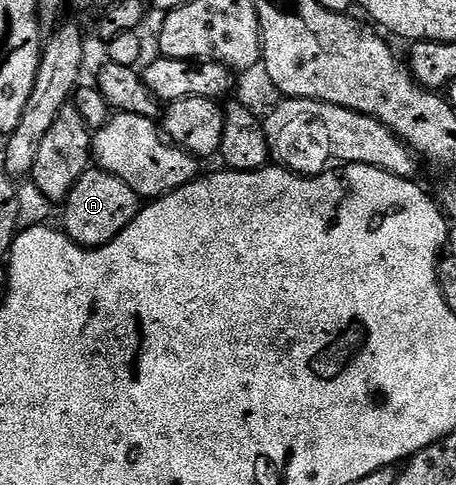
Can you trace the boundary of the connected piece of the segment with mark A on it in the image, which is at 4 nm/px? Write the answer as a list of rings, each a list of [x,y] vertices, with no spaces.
[[[93,166],[83,174],[83,178],[79,178],[79,182],[75,182],[71,194],[63,201],[63,231],[80,248],[98,248],[114,240],[137,217],[142,207],[141,197],[135,194],[135,190],[131,190],[131,186],[127,186],[127,182]]]

